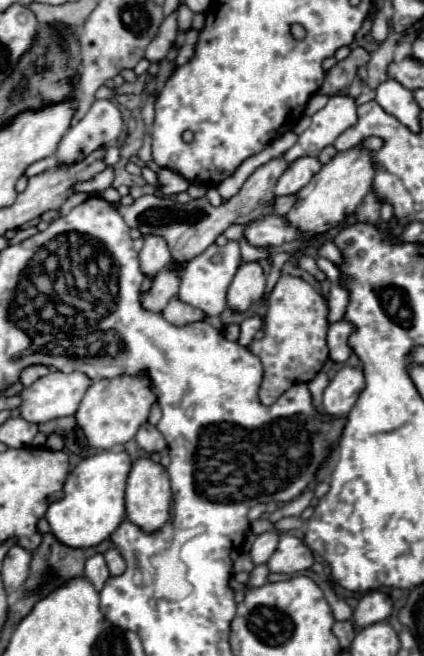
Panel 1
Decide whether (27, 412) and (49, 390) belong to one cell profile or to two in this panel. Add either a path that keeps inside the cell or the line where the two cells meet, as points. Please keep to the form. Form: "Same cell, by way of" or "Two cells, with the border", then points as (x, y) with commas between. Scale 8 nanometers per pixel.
Same cell, by way of (33, 397)

